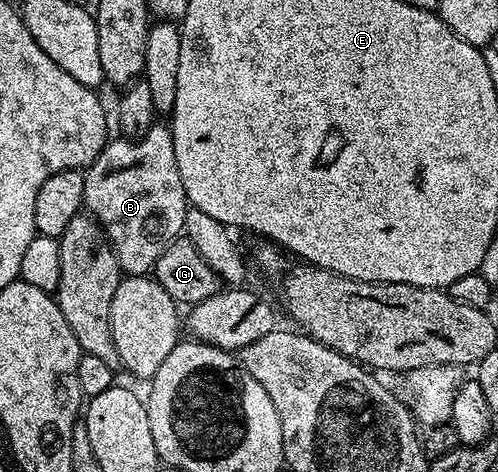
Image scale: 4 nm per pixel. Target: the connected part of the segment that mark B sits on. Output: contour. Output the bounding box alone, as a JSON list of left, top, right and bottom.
[84,122,190,276]

